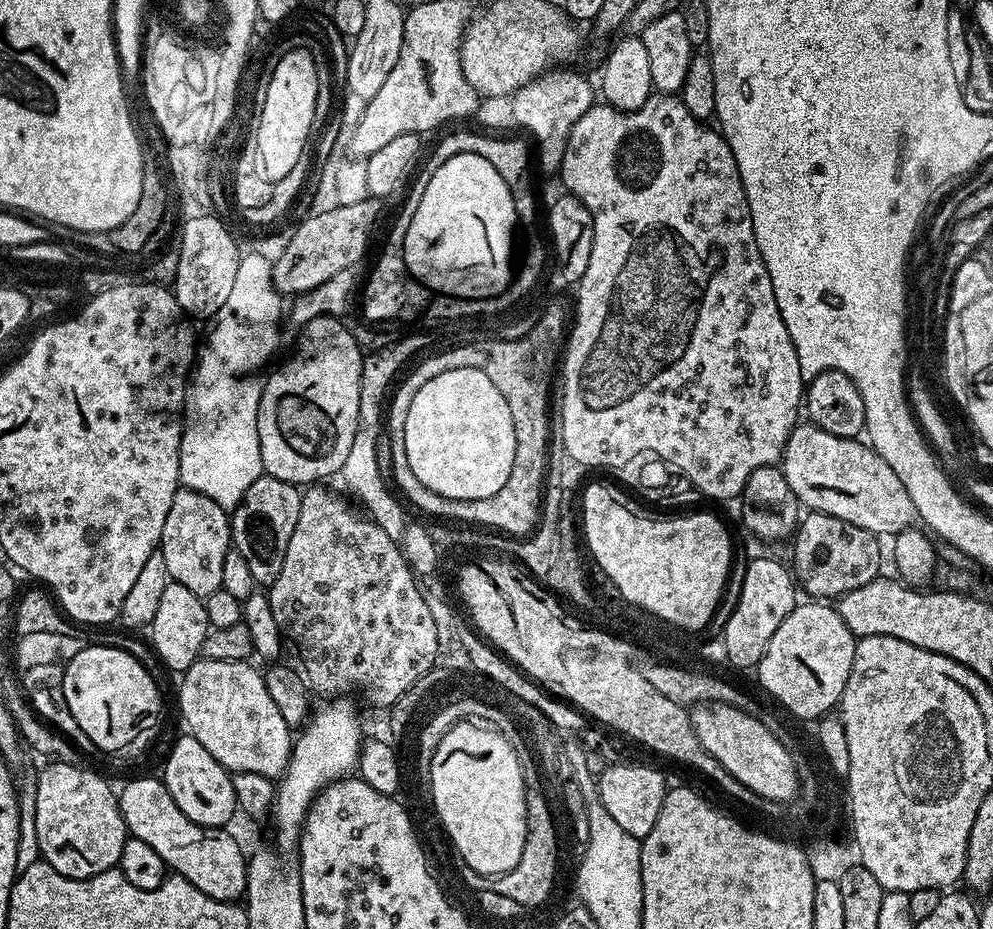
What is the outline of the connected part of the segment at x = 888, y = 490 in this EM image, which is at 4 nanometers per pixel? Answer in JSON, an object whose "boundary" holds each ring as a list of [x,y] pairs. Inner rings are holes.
{"boundary":[[[811,422],[797,423],[784,447],[784,476],[805,509],[830,514],[879,537],[890,538],[919,523],[920,515],[898,474],[871,446],[860,442],[826,434]]]}

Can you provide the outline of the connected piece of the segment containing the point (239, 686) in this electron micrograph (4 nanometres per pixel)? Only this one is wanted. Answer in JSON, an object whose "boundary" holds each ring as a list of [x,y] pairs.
{"boundary":[[[203,658],[191,664],[181,679],[184,681],[180,684],[180,712],[188,723],[190,735],[202,742],[202,746],[206,746],[206,750],[210,750],[213,758],[229,773],[249,772],[279,778],[287,770],[288,760],[292,756],[294,732],[282,718],[278,706],[274,706],[270,699],[263,675],[259,671],[255,672],[250,665],[242,660],[222,662]]]}

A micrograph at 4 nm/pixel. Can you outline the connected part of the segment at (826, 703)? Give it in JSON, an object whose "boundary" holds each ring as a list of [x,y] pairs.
{"boundary":[[[797,603],[796,608],[786,614],[786,622],[774,630],[774,638],[770,638],[766,654],[762,654],[758,665],[760,684],[786,711],[815,721],[839,705],[850,678],[850,666],[854,666],[856,642],[857,637],[831,603]]]}

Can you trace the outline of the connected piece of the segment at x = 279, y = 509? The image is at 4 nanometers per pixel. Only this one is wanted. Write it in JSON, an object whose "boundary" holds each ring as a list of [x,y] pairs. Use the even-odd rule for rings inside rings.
{"boundary":[[[265,474],[255,480],[250,490],[246,490],[240,505],[231,509],[231,547],[246,558],[246,566],[250,574],[254,574],[257,585],[271,586],[282,571],[286,546],[290,546],[290,534],[294,534],[294,525],[298,522],[301,495],[297,485]]]}

